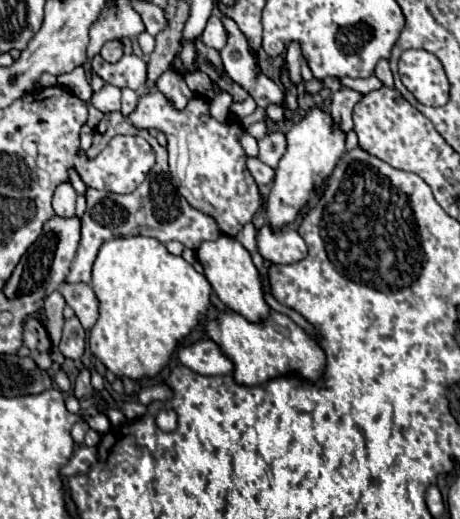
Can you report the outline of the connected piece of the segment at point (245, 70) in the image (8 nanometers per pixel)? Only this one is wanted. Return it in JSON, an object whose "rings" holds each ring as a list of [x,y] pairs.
{"rings":[[[223,17],[223,23],[227,25],[229,41],[221,49],[221,59],[223,59],[225,71],[229,73],[229,77],[233,81],[237,81],[257,101],[259,107],[277,103],[283,107],[285,121],[295,119],[295,111],[287,107],[283,89],[257,69],[257,65],[249,53],[249,45],[247,45],[243,33],[237,29],[235,21],[231,21],[229,17]]]}

